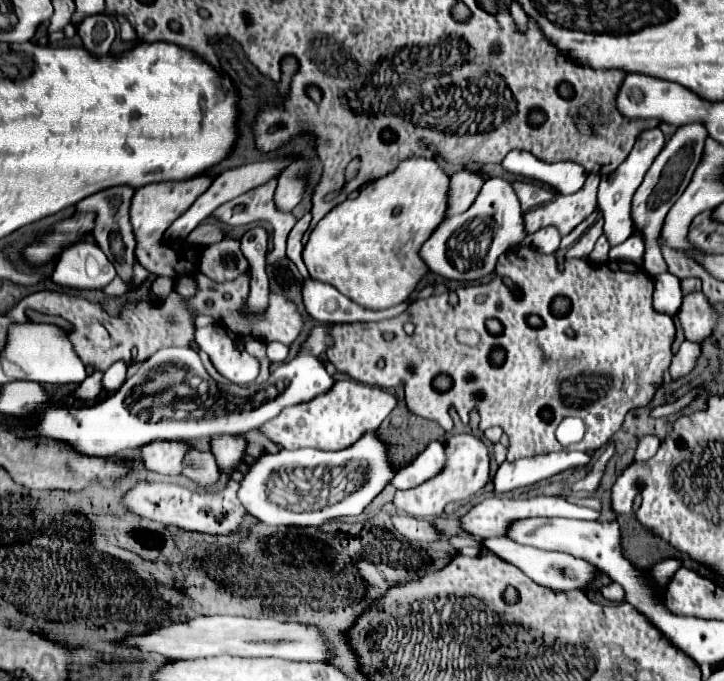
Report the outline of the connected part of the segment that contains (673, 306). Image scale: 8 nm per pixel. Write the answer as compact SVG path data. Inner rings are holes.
M663 273L655 277L655 293L653 293L653 307L659 313L675 315L681 307L681 283L677 277Z

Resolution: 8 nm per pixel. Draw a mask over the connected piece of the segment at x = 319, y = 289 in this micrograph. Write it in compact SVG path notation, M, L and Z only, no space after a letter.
M311 277L303 281L303 303L305 303L307 313L321 323L381 321L381 319L397 317L409 307L409 303L401 303L385 311L371 311L353 303L349 297L339 293L333 285L321 283Z

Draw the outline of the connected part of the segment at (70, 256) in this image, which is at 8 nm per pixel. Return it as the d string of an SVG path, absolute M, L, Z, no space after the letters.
M79 241L61 253L51 279L61 287L103 289L115 275L113 263L95 241Z

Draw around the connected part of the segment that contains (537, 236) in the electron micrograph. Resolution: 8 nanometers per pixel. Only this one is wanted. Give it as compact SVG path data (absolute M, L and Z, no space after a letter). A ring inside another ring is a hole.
M543 227L537 233L531 233L523 245L533 245L537 251L541 253L555 253L559 249L561 243L561 233L557 231L557 227Z

